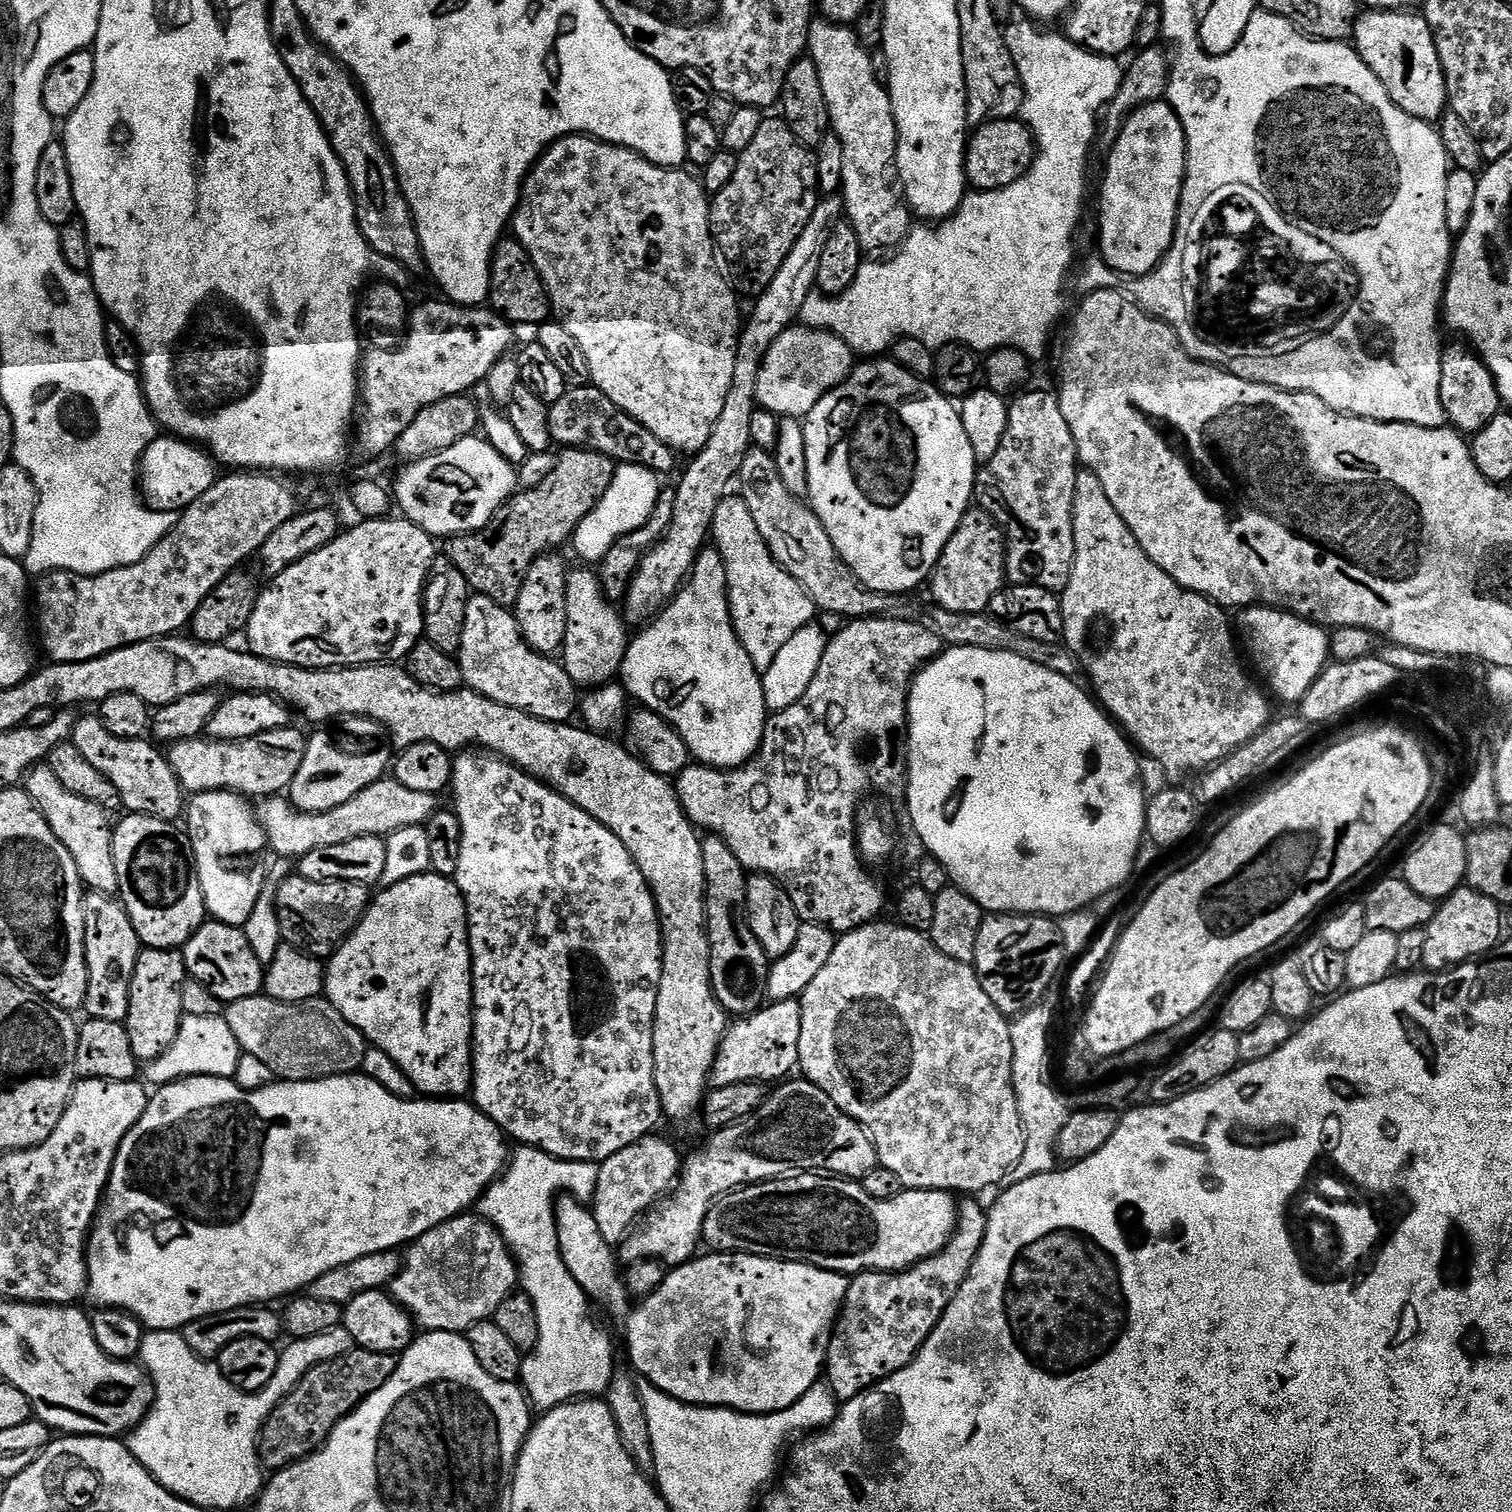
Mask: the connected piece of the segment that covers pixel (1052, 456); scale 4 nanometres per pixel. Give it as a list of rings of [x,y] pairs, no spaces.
[[[1024,390],[1008,405],[1006,434],[994,458],[977,471],[974,500],[989,512],[1004,531],[1006,541],[1006,580],[1009,585],[1029,584],[1045,588],[1047,592],[1063,592],[1070,582],[1076,557],[1074,546],[1074,482],[1078,471],[1074,434],[1062,418],[1059,395]]]

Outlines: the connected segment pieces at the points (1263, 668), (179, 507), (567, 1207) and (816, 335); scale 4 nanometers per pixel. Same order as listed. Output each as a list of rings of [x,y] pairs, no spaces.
[[[1249,606],[1239,613],[1240,628],[1238,624],[1238,636],[1248,647],[1248,652],[1252,655],[1252,660],[1256,663],[1258,671],[1264,675],[1263,683],[1267,691],[1273,697],[1276,696],[1286,703],[1295,705],[1310,690],[1310,686],[1317,680],[1324,671],[1330,660],[1330,636],[1321,625],[1311,624],[1301,616],[1294,616],[1290,612],[1285,612],[1279,608],[1269,608],[1267,606]]]
[[[157,438],[140,461],[138,487],[142,499],[156,512],[181,513],[189,508],[218,479],[218,465],[201,445],[179,438]]]
[[[561,1195],[556,1202],[556,1233],[562,1262],[566,1262],[566,1270],[570,1270],[574,1282],[587,1292],[589,1301],[596,1303],[597,1300],[614,1315],[622,1315],[626,1301],[622,1268],[613,1245],[608,1244],[606,1238],[602,1238],[602,1230],[598,1230],[595,1211],[570,1195]]]
[[[793,326],[770,346],[762,362],[756,387],[756,403],[781,418],[807,418],[810,410],[827,392],[834,391],[848,379],[854,367],[854,353],[842,338],[818,328]]]

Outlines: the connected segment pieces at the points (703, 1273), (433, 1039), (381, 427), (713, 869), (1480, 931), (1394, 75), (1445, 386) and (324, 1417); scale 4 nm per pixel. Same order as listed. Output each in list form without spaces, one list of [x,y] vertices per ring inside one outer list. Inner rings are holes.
[[[745,1252],[731,1254],[708,1254],[693,1258],[678,1268],[673,1268],[665,1275],[662,1286],[648,1296],[628,1316],[624,1324],[624,1340],[628,1343],[628,1356],[632,1364],[645,1376],[647,1383],[681,1400],[683,1404],[695,1404],[709,1408],[730,1408],[734,1412],[751,1412],[753,1416],[765,1416],[768,1412],[786,1410],[794,1406],[821,1379],[824,1370],[824,1359],[828,1357],[828,1347],[832,1330],[836,1326],[836,1318],[844,1307],[844,1299],[848,1293],[849,1277],[843,1272],[831,1272],[815,1268],[809,1264],[799,1264],[789,1260],[771,1260],[768,1256],[751,1256]]]
[[[429,870],[414,878],[406,878],[394,886],[375,893],[360,925],[348,935],[347,940],[332,953],[326,964],[326,998],[362,1033],[371,1047],[382,1050],[394,1058],[394,1062],[410,1078],[417,1093],[424,1098],[464,1098],[472,1086],[472,951],[468,945],[468,915],[464,912],[464,899],[455,879],[438,876]]]
[[[440,300],[420,304],[417,308],[415,305],[411,309],[406,335],[403,337],[405,340],[400,348],[376,348],[373,352],[363,353],[358,373],[362,411],[354,428],[354,448],[364,456],[391,453],[402,430],[406,430],[406,426],[410,426],[410,422],[414,422],[422,410],[426,410],[426,406],[434,406],[434,402],[442,402],[442,398],[471,393],[471,388],[475,384],[483,385],[496,363],[509,355],[513,325],[493,312],[491,307],[461,306]]]
[[[711,834],[701,839],[702,862],[704,863],[704,919],[708,929],[708,944],[710,945],[710,982],[718,1002],[725,1012],[736,1018],[750,1016],[760,1011],[766,1003],[768,990],[768,969],[770,961],[762,950],[758,938],[754,938],[754,930],[748,925],[748,903],[746,890],[750,873],[734,858],[734,852],[720,836]]]
[[[1467,886],[1457,888],[1437,907],[1434,918],[1426,928],[1423,967],[1429,972],[1446,972],[1455,969],[1458,964],[1467,964],[1469,960],[1489,955],[1502,940],[1500,912],[1501,905],[1486,898],[1486,894]]]
[[[1412,10],[1365,11],[1354,25],[1354,47],[1362,62],[1374,70],[1378,82],[1386,86],[1386,94],[1390,94],[1390,98],[1399,108],[1406,110],[1406,114],[1436,122],[1449,111],[1448,87],[1438,58],[1436,40],[1423,15]]]
[[[1456,342],[1440,353],[1440,397],[1444,419],[1461,434],[1475,434],[1487,426],[1502,411],[1502,401],[1498,394],[1498,386],[1494,382],[1494,374],[1486,366],[1475,348],[1464,342]]]
[[[353,1347],[342,1358],[311,1368],[292,1393],[268,1415],[258,1445],[261,1465],[268,1470],[288,1468],[305,1460],[311,1452],[317,1452],[338,1422],[390,1379],[397,1363],[397,1357],[391,1352],[368,1352]]]

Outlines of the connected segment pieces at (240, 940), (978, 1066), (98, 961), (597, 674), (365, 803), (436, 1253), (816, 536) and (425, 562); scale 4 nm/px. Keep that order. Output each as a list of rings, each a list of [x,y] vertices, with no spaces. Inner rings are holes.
[[[205,919],[204,925],[184,945],[184,970],[191,979],[202,982],[214,998],[231,1006],[242,998],[259,996],[264,992],[266,966],[254,954],[243,927],[235,928],[221,920]]]
[[[899,922],[880,923],[863,924],[861,928],[843,933],[836,941],[834,954],[830,954],[830,962],[822,966],[814,982],[810,982],[798,998],[802,1010],[802,1038],[798,1038],[799,1071],[803,1079],[822,1089],[849,1118],[864,1127],[876,1148],[879,1167],[894,1173],[905,1189],[927,1188],[933,1192],[980,1194],[976,1192],[1003,1181],[1018,1158],[1022,1158],[1024,1149],[1024,1127],[1018,1114],[1016,1085],[1012,1079],[1012,1024],[1009,1017],[1003,1016],[998,1006],[990,1002],[990,994],[982,990],[982,982],[978,982],[973,965],[946,958],[946,954],[942,954],[942,950],[938,950],[925,933],[904,928]]]
[[[89,891],[84,898],[84,953],[88,967],[88,989],[83,1011],[91,1019],[122,1022],[130,1010],[130,982],[142,945],[128,911],[119,899]]]
[[[574,568],[569,571],[566,584],[567,628],[560,662],[578,688],[597,688],[611,683],[619,675],[630,643],[623,615],[602,591],[604,586],[593,569]]]
[[[381,778],[354,794],[350,802],[325,812],[299,812],[291,799],[280,794],[269,796],[259,801],[258,819],[268,836],[268,847],[277,857],[299,858],[310,854],[310,850],[350,842],[350,838],[387,838],[403,828],[421,827],[441,807],[440,802],[440,796],[410,790],[395,778]]]
[[[461,1214],[422,1234],[407,1245],[400,1273],[392,1280],[390,1295],[424,1332],[467,1333],[478,1322],[495,1317],[498,1306],[518,1288],[518,1265],[500,1237],[500,1231],[478,1214]]]
[[[754,447],[749,448],[738,477],[738,494],[750,509],[750,515],[753,516],[754,523],[758,526],[758,534],[762,534],[772,557],[786,570],[786,574],[790,574],[790,578],[798,582],[798,586],[802,586],[802,590],[806,590],[806,594],[820,612],[838,614],[849,621],[869,618],[908,618],[913,615],[912,604],[908,601],[911,599],[907,595],[871,592],[844,565],[838,550],[834,550],[834,542],[830,542],[830,534],[826,534],[826,526],[822,526],[822,522],[816,516],[816,511],[801,497],[790,494],[790,490],[786,490],[786,485],[782,483],[782,474],[778,474],[778,466],[773,453]]]
[[[407,518],[392,520],[361,519],[352,529],[341,531],[322,550],[314,550],[314,554],[306,554],[290,570],[282,570],[282,574],[271,577],[272,585],[261,591],[258,602],[254,606],[254,614],[250,614],[250,622],[246,629],[247,647],[251,655],[261,656],[279,664],[293,664],[299,668],[359,668],[361,664],[390,664],[405,659],[415,644],[419,644],[424,635],[424,585],[428,582],[428,572],[438,555],[437,541],[426,530],[413,524]]]

